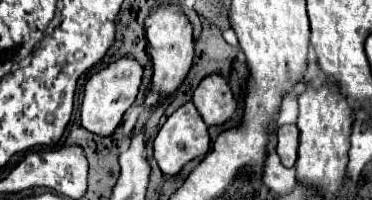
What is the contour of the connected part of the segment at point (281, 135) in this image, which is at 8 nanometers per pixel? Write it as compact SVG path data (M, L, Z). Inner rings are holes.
M282 125L276 131L276 153L282 159L284 167L294 167L296 165L296 157L298 157L298 137L300 131L296 125Z

